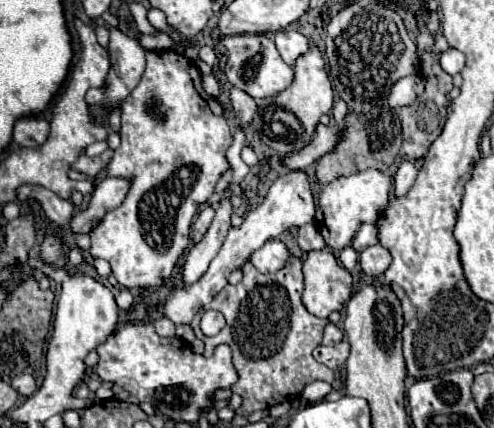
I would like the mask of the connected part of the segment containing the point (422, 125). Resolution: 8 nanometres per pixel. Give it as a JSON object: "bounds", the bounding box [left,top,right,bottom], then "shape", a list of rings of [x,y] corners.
{"bounds":[400,31,452,161],"shape":[[[420,31],[416,37],[416,57],[418,57],[418,71],[424,79],[424,93],[418,101],[400,109],[402,119],[402,137],[404,137],[404,153],[408,159],[416,161],[424,157],[436,137],[442,133],[446,123],[446,107],[448,107],[448,93],[452,89],[452,77],[440,67],[440,53],[434,51],[434,37],[428,31]]]}

